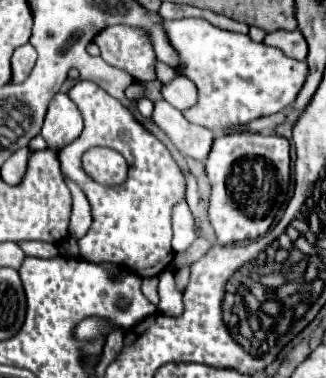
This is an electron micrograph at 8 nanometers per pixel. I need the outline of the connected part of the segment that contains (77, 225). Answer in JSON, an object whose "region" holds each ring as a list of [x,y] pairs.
{"region":[[[66,178],[65,182],[72,192],[72,216],[70,216],[69,234],[78,240],[87,233],[92,224],[92,210],[86,194],[82,190],[76,190],[74,180]]]}

